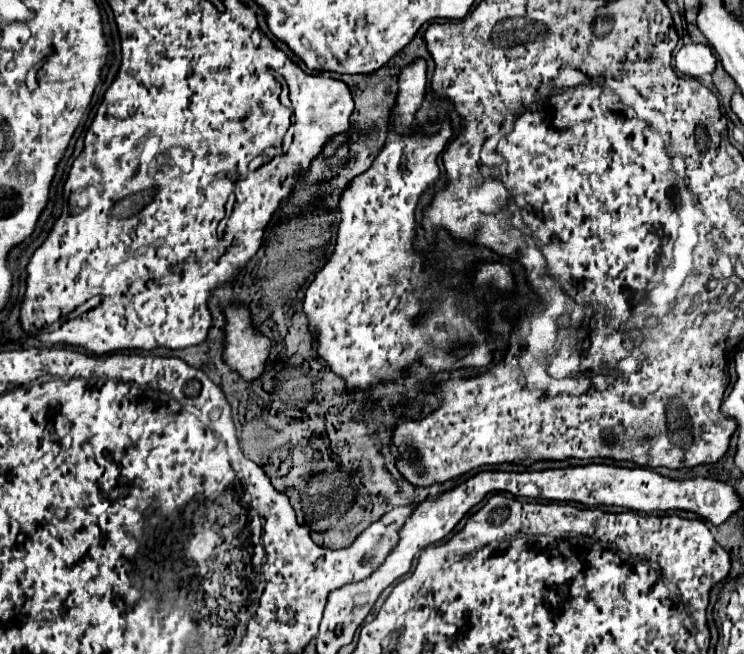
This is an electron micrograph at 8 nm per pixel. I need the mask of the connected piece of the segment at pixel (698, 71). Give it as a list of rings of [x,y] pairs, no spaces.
[[[686,44],[682,46],[676,56],[674,56],[674,66],[678,72],[682,72],[684,76],[690,76],[690,78],[702,78],[704,74],[712,74],[714,68],[716,68],[716,56],[714,52],[710,50],[710,46],[706,44]]]

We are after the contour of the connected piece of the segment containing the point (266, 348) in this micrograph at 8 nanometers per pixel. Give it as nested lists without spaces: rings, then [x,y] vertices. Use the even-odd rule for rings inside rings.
[[[230,306],[226,310],[226,350],[224,350],[224,360],[230,364],[230,368],[234,368],[244,380],[250,382],[264,372],[268,352],[270,352],[270,340],[252,330],[248,310]]]

